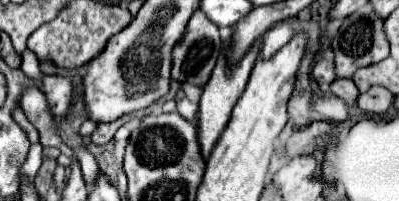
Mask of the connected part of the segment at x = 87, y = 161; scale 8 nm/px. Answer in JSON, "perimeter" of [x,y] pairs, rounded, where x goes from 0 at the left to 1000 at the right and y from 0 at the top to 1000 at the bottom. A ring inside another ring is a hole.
{"perimeter":[[[226,682],[211,687],[211,731],[185,746],[185,761],[198,776],[198,816],[211,841],[206,871],[218,915],[238,910],[248,831],[236,776],[213,736],[228,706]]]}

